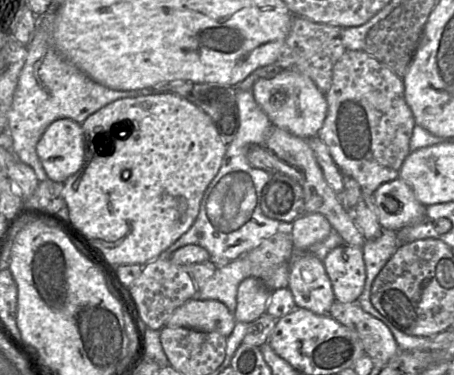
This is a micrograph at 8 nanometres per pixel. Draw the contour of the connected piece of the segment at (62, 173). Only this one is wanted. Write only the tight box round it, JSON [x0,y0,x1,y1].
[36,118,84,182]

